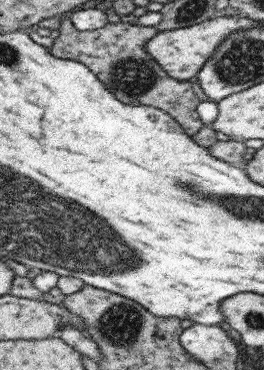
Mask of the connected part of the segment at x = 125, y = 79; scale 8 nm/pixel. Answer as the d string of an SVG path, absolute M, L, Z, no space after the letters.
M68 17L60 23L59 36L49 50L56 57L73 59L89 66L118 100L128 105L150 105L165 110L180 123L186 134L196 135L206 126L198 112L202 99L194 91L192 81L180 81L172 77L147 50L147 43L159 32L156 26L140 26L128 22L108 22L100 29L82 31L76 29Z

